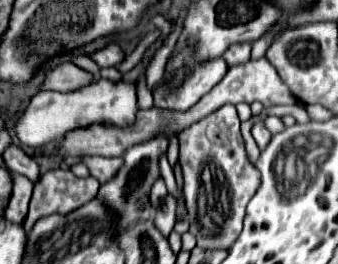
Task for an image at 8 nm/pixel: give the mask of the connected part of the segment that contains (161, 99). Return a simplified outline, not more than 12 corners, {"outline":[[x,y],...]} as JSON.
{"outline":[[223,58],[195,68],[181,88],[159,86],[157,108],[187,110],[227,74]]}

